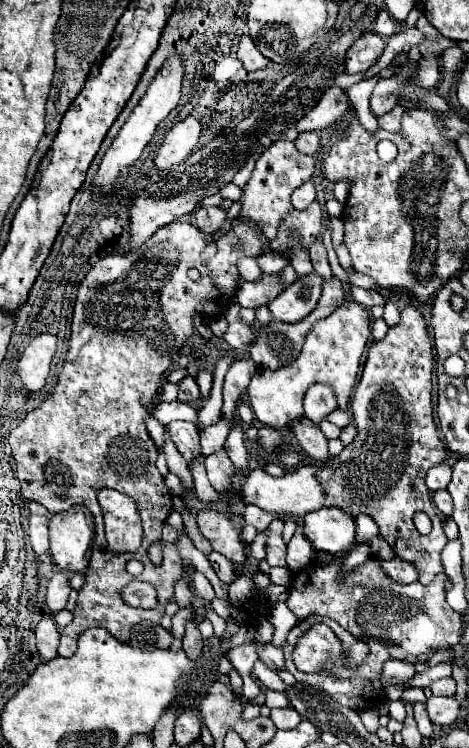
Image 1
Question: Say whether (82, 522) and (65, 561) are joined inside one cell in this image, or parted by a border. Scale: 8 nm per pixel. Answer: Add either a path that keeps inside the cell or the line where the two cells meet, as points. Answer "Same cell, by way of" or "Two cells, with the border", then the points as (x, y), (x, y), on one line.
Same cell, by way of (70, 541)

